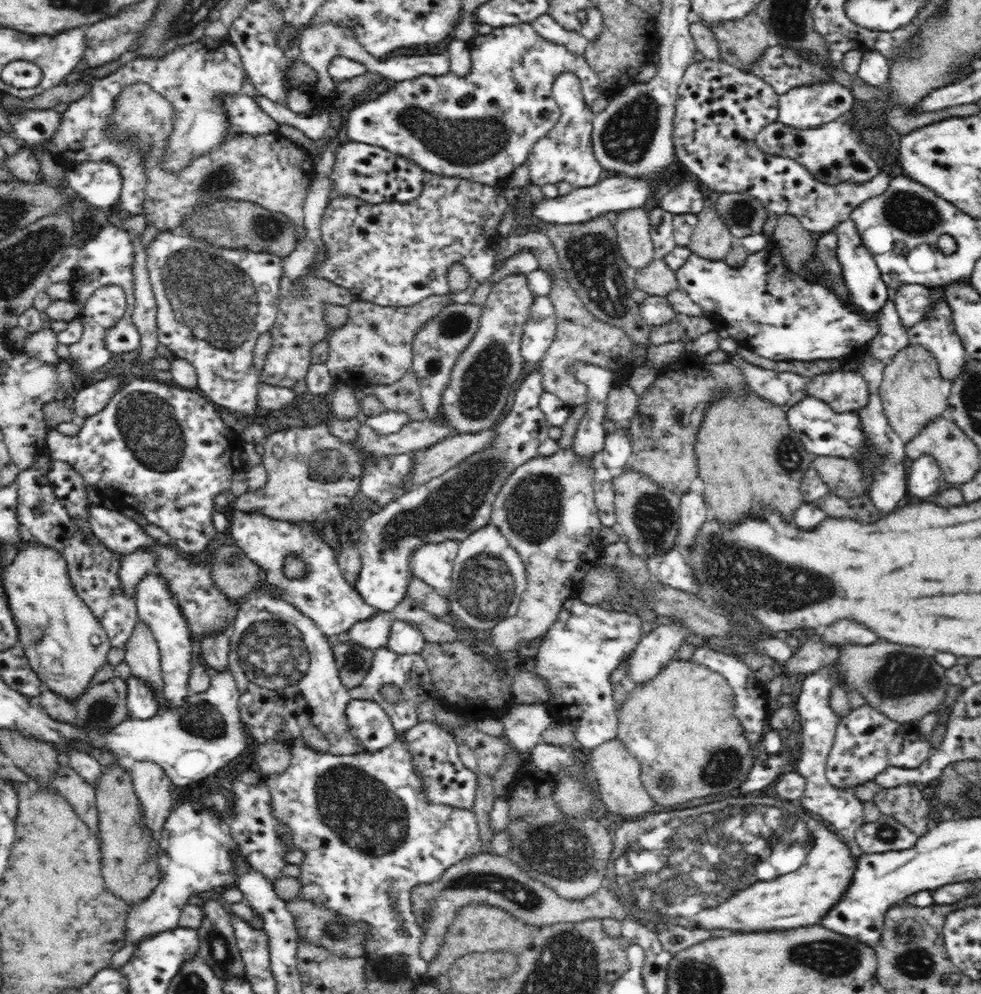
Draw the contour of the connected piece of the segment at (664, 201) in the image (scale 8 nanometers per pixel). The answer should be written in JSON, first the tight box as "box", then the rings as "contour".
{"box":[659,182,707,215],"contour":[[[680,182],[672,192],[660,198],[659,207],[673,215],[695,214],[698,215],[707,204],[704,196],[692,182]]]}

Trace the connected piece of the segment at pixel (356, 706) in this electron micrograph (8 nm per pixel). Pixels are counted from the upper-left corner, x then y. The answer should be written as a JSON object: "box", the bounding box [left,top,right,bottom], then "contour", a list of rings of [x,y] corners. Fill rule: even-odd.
{"box":[346,698,398,753],"contour":[[[352,698],[346,713],[352,733],[368,753],[383,750],[396,742],[398,732],[390,716],[376,702]]]}

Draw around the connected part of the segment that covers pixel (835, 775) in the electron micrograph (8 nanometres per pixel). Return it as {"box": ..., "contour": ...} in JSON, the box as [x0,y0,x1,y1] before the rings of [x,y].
{"box":[826,706,934,790],"contour":[[[872,706],[852,710],[841,718],[837,726],[832,750],[826,758],[826,779],[836,789],[843,790],[874,780],[874,776],[888,766],[917,768],[934,751],[930,746],[932,736],[933,732],[923,734],[918,722],[900,724]]]}

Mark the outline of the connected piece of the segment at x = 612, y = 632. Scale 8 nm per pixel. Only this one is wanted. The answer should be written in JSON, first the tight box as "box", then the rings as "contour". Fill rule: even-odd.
{"box":[538,599,645,748],"contour":[[[580,599],[572,600],[561,607],[560,614],[557,615],[558,622],[552,624],[550,632],[546,632],[546,638],[540,646],[540,654],[538,654],[538,672],[542,676],[546,676],[552,686],[554,686],[554,702],[556,704],[564,704],[566,708],[558,708],[558,710],[564,710],[564,722],[570,722],[570,724],[578,724],[578,742],[582,746],[588,746],[588,748],[596,748],[598,744],[602,745],[604,742],[616,739],[619,712],[616,712],[616,704],[612,700],[612,686],[610,686],[610,674],[622,664],[627,661],[633,650],[638,646],[640,640],[645,635],[642,631],[643,615],[634,616],[634,622],[630,622],[630,613],[628,614],[604,614],[606,610],[600,610],[596,608],[596,605],[586,606],[586,603],[582,604]],[[570,612],[576,616],[576,618],[586,618],[586,628],[570,628]],[[572,706],[576,708],[582,708],[582,718],[570,718],[570,716],[576,716],[572,714]]]}

